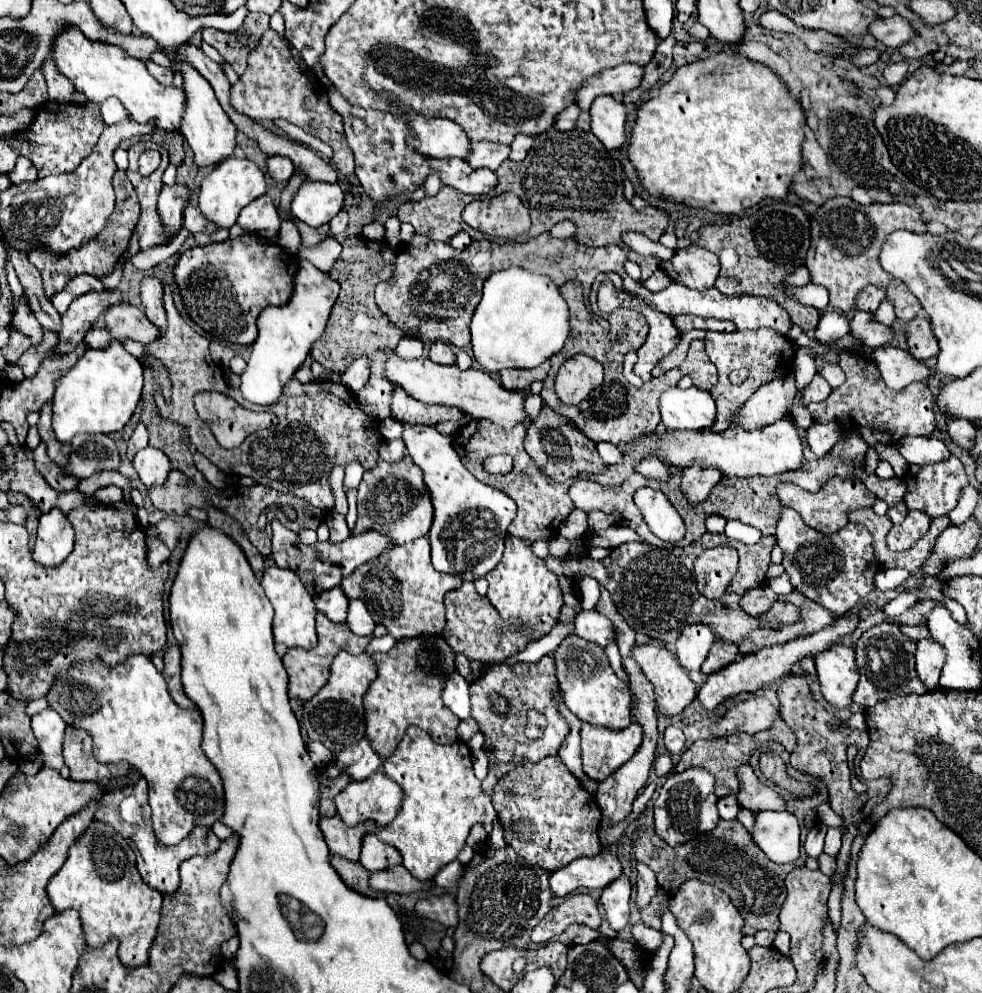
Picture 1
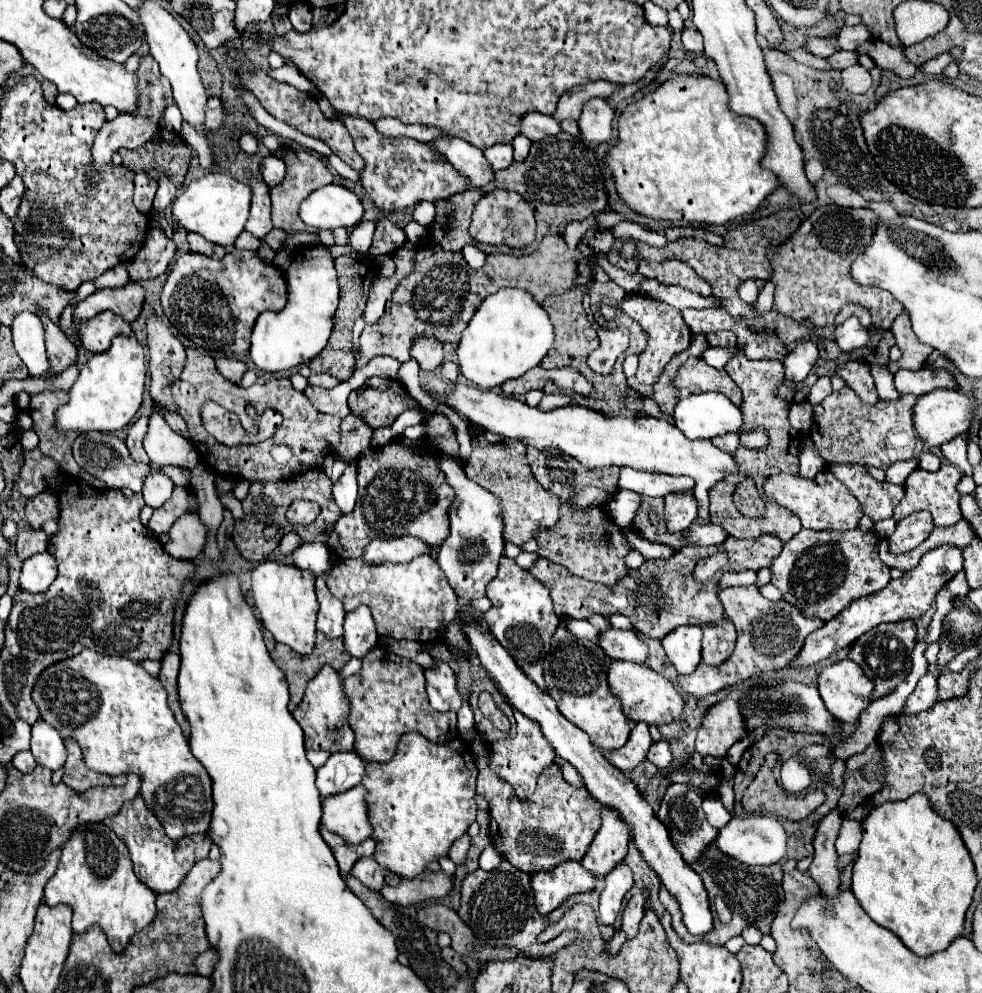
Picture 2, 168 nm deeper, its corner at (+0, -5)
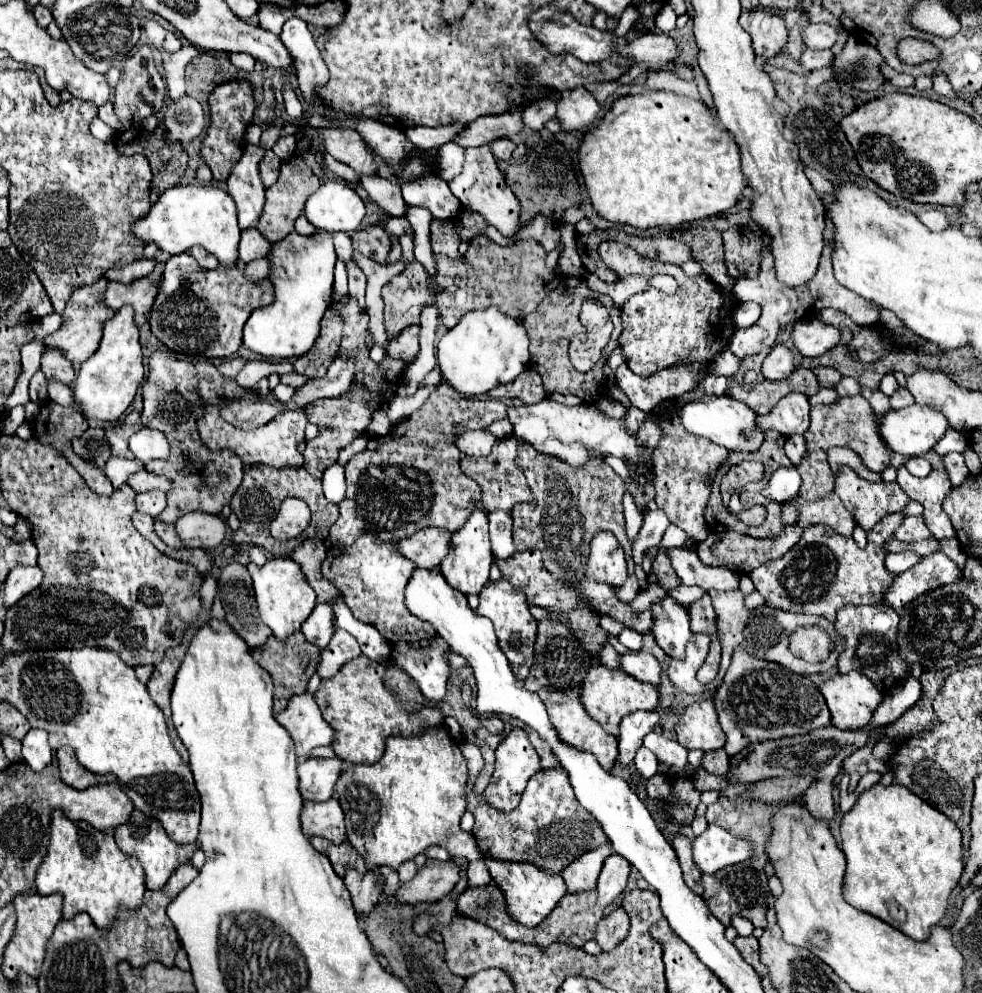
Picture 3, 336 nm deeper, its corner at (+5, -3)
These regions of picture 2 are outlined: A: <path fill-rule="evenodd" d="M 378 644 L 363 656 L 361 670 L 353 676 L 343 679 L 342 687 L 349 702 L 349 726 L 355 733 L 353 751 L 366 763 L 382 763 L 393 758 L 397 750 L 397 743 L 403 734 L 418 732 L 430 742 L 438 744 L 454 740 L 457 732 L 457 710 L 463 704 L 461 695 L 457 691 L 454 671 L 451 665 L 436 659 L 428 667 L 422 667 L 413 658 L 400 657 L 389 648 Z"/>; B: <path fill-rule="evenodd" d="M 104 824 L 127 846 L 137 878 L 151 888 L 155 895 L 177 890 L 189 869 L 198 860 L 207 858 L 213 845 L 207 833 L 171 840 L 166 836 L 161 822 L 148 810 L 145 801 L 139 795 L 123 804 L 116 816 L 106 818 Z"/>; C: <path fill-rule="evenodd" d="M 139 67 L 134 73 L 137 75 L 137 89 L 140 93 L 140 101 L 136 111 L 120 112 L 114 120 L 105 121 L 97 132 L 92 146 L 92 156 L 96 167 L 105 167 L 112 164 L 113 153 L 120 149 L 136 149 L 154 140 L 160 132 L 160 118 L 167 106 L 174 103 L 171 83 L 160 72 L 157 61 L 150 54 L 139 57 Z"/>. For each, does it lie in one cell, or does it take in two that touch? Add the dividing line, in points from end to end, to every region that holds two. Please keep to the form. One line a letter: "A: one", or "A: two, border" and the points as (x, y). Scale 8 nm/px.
A: two, border (423, 667), (424, 687), (430, 705), (439, 711), (453, 710), (456, 712)
B: one
C: one

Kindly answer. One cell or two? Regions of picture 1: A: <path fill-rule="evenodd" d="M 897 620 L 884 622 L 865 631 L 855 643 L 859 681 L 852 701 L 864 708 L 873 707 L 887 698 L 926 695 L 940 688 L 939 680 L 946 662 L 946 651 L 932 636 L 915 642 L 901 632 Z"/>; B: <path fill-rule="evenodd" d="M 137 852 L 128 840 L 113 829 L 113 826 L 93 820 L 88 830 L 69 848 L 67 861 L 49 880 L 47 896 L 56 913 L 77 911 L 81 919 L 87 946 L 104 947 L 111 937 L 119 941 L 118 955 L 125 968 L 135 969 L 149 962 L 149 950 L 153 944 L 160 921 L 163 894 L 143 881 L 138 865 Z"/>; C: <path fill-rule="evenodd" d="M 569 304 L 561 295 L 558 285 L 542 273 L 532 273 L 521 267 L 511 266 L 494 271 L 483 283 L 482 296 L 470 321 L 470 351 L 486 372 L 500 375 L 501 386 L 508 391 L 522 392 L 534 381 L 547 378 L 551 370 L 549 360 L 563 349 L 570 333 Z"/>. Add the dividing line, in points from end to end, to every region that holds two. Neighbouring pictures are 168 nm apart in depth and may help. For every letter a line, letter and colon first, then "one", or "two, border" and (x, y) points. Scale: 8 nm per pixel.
A: two, border (916, 642), (914, 651), (916, 673), (920, 680), (931, 690)
B: one
C: two, border (548, 360), (532, 368), (508, 368), (502, 369), (498, 373)

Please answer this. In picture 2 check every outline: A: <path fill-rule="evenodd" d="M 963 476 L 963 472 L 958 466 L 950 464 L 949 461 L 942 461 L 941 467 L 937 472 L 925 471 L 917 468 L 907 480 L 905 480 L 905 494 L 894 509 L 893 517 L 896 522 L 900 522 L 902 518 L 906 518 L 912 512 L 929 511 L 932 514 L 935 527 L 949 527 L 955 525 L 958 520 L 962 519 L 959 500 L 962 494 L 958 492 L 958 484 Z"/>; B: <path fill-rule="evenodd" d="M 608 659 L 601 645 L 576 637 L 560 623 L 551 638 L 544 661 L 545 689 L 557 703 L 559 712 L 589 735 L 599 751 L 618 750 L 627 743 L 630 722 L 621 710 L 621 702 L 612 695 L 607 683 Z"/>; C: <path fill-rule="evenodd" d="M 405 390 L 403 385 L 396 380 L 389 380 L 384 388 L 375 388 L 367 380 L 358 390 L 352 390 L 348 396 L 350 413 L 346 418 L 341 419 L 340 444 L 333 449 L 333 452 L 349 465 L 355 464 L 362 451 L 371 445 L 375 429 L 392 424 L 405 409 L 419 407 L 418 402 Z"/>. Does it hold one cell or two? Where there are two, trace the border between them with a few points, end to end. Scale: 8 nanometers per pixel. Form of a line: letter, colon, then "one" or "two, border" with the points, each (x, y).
A: one
B: one
C: two, border (350, 413), (360, 415), (373, 431)

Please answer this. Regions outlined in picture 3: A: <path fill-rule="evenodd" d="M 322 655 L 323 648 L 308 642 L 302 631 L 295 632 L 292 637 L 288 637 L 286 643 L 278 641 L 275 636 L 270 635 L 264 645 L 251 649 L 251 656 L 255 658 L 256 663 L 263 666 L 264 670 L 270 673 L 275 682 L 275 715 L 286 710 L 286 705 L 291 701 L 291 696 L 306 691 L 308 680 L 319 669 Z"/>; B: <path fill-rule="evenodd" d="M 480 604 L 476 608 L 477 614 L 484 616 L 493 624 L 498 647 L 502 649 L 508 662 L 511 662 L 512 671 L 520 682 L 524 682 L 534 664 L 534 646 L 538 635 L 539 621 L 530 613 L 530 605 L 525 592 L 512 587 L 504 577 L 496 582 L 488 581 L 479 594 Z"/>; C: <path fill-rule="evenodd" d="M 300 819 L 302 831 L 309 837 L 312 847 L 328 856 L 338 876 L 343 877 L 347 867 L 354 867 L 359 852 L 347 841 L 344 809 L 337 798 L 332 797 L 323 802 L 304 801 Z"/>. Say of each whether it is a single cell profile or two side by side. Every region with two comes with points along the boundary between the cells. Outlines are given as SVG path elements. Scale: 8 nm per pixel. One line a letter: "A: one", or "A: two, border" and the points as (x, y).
A: one
B: one
C: two, border (309, 837), (319, 835), (337, 844), (346, 841)

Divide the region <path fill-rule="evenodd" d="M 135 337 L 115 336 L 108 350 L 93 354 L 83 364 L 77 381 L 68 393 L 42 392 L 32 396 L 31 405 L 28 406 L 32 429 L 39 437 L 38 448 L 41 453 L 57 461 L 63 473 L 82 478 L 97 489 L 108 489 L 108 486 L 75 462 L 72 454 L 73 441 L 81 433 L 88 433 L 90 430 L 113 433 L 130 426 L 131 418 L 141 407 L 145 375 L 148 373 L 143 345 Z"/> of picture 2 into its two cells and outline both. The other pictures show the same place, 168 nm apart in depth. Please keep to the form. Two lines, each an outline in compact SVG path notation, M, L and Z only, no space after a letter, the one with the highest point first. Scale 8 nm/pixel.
M135 335L115 336L108 350L100 354L93 354L83 364L79 370L77 381L73 383L73 387L68 392L68 404L62 405L61 408L57 409L56 426L58 431L78 431L84 434L90 432L90 430L96 430L101 433L113 433L130 426L131 418L136 415L141 407L144 386L146 384L145 375L148 373L143 345L135 337Z
M42 392L31 397L31 405L28 406L28 414L32 418L32 429L39 437L38 448L45 456L50 456L50 459L55 460L61 467L61 471L67 475L82 478L85 482L92 484L97 489L108 489L107 484L103 480L97 479L95 476L90 475L89 472L78 464L72 454L73 441L81 433L78 431L62 432L58 431L56 426L56 412L62 405L68 404L68 393L66 392Z

